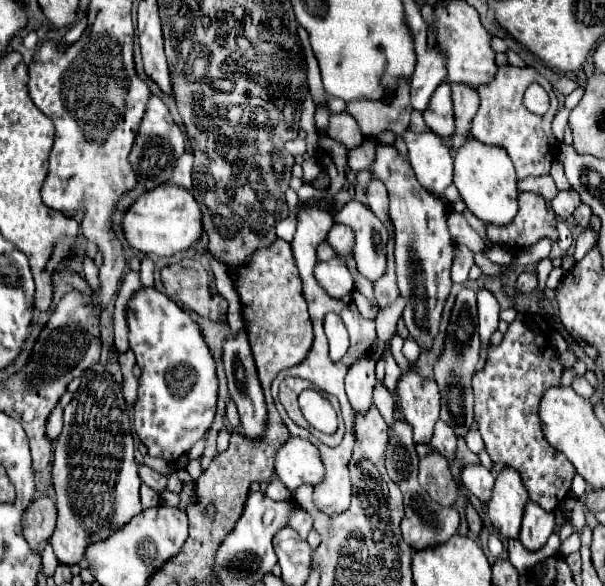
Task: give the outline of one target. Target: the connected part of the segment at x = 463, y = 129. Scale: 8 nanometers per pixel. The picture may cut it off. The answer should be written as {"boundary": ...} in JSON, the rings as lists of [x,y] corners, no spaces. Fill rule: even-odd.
{"boundary":[[[451,84],[453,86],[453,106],[455,106],[455,132],[449,138],[451,152],[455,154],[471,136],[471,118],[479,108],[479,96],[467,84]]]}

